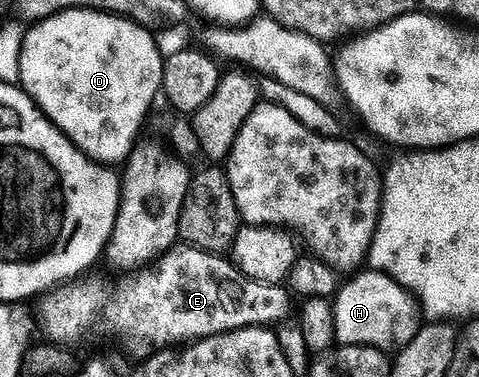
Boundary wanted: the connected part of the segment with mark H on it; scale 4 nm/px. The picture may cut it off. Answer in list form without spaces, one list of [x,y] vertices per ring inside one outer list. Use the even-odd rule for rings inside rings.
[[[367,269],[358,272],[350,279],[352,280],[349,283],[345,284],[344,282],[340,286],[333,301],[336,342],[342,346],[375,347],[384,351],[391,351],[393,347],[402,349],[410,344],[421,328],[417,303],[413,299],[412,294],[405,287],[399,286],[389,275],[383,274],[381,271]]]

